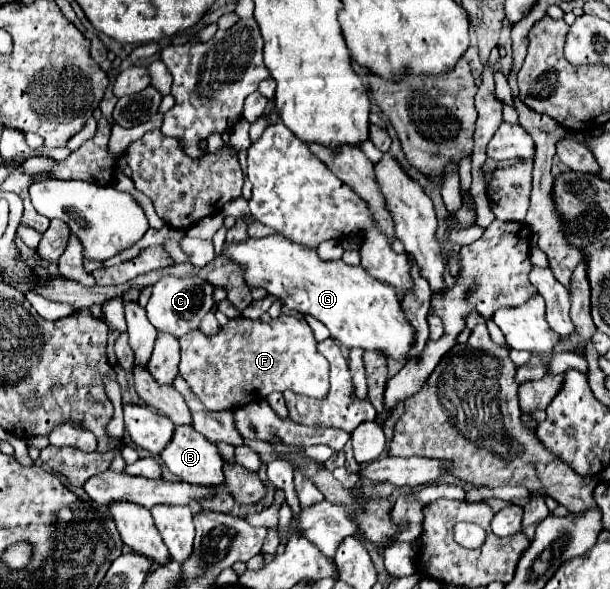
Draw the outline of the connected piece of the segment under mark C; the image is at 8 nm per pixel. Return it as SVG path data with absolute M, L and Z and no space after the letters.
M162 278L154 288L152 288L152 296L146 304L146 314L150 324L158 330L158 332L168 332L176 338L196 330L200 326L200 320L212 310L214 300L212 300L212 292L214 288L200 280L200 278Z

